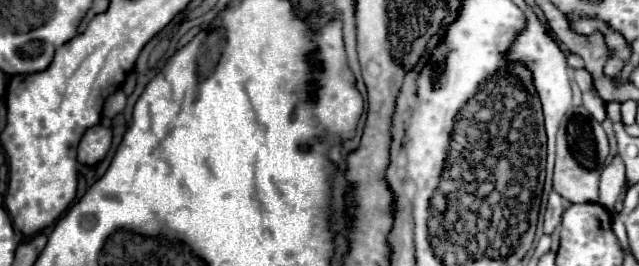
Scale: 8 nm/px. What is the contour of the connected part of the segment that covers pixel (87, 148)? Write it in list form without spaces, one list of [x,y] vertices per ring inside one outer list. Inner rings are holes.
[[[94,125],[86,129],[78,145],[78,161],[84,165],[96,165],[108,153],[110,141],[112,141],[112,131],[108,127]]]

